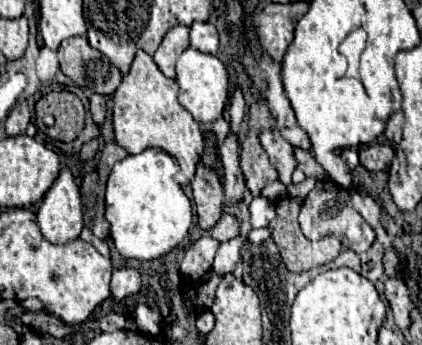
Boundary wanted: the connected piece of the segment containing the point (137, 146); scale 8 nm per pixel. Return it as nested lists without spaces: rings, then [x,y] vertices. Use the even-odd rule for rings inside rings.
[[[137,50],[129,72],[121,78],[119,88],[111,96],[113,130],[115,130],[115,142],[129,154],[139,154],[145,148],[157,146],[175,156],[181,166],[175,180],[183,186],[193,180],[195,166],[203,154],[203,134],[193,116],[179,104],[177,94],[179,84],[173,78],[163,76],[147,52]]]

